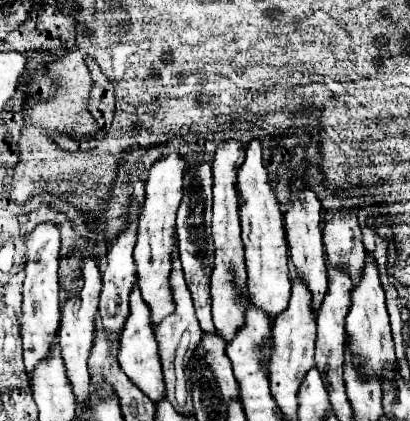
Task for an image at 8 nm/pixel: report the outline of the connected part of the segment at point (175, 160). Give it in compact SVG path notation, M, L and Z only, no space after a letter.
M169 153L161 159L157 159L149 171L147 171L147 183L145 183L145 203L139 215L137 223L137 243L135 243L135 265L137 265L137 277L139 277L139 289L145 299L145 303L151 309L151 323L157 325L163 317L173 313L175 305L169 293L169 271L171 271L171 245L175 237L175 213L181 203L183 195L183 171L185 171L185 159L179 153Z

